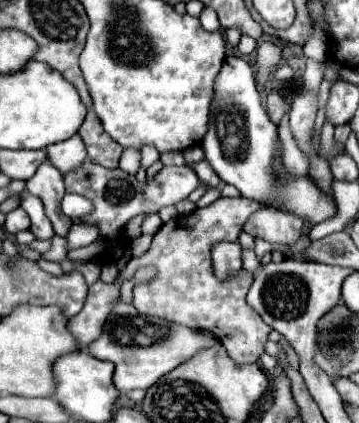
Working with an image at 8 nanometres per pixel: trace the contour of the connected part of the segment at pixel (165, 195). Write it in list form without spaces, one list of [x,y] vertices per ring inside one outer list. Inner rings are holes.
[[[89,159],[83,161],[83,165],[79,165],[75,171],[63,175],[63,179],[65,179],[67,193],[79,193],[93,201],[95,209],[83,221],[99,225],[99,229],[101,229],[99,241],[105,243],[107,251],[115,251],[117,247],[121,247],[121,243],[113,241],[113,239],[117,239],[121,235],[121,229],[125,227],[125,223],[131,217],[145,215],[145,213],[159,213],[159,209],[163,209],[167,205],[175,205],[177,201],[185,199],[199,185],[199,177],[195,175],[195,171],[185,165],[163,167],[153,179],[143,181],[143,187],[141,187],[141,183],[135,179],[135,175],[127,175],[119,167],[117,169],[99,167],[99,165],[91,163]]]

